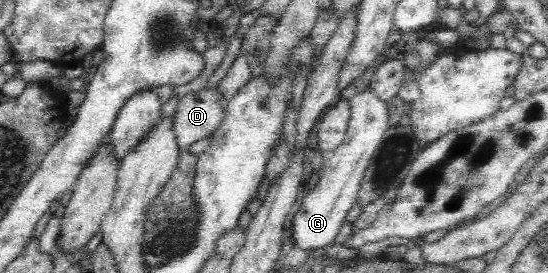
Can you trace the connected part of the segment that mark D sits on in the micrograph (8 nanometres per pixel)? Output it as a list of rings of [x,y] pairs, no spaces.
[[[204,88],[179,99],[170,125],[177,143],[177,158],[217,130],[223,120],[221,104],[216,89]]]

